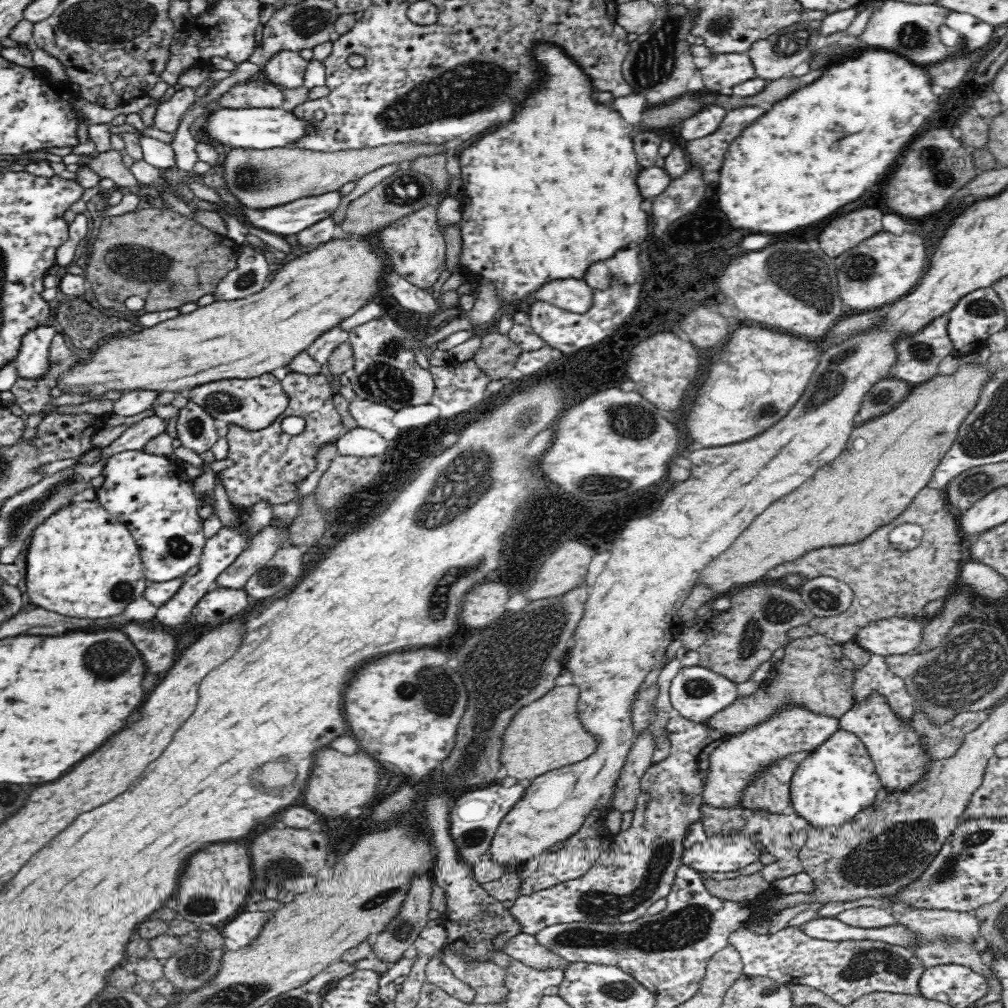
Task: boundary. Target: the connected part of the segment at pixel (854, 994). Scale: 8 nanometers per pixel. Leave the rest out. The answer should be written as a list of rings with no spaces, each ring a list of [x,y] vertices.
[[[793,927],[772,936],[740,928],[730,936],[729,942],[741,956],[744,975],[764,976],[785,985],[806,985],[824,992],[844,1007],[872,992],[921,995],[918,984],[926,969],[924,963],[910,948],[898,944],[872,940],[817,940]]]

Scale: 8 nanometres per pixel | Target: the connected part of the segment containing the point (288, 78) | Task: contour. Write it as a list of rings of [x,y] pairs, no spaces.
[[[284,50],[274,55],[264,66],[264,73],[274,85],[285,88],[300,88],[309,60],[305,60],[299,52]]]

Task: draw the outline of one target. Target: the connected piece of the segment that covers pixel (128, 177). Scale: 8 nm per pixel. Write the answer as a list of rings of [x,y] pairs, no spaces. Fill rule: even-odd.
[[[109,150],[100,153],[96,158],[87,163],[87,168],[102,178],[108,178],[118,187],[140,187],[132,171],[122,163],[125,152]]]

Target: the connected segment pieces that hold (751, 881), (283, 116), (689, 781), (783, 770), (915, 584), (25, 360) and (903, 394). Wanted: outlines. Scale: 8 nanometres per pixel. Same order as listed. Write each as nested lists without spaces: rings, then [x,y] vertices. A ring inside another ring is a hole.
[[[761,872],[749,876],[738,876],[732,880],[719,877],[718,880],[704,880],[703,883],[713,896],[742,904],[755,901],[760,894],[768,892],[771,888],[771,884],[762,877]]]
[[[221,108],[212,112],[207,119],[205,131],[208,141],[218,140],[224,146],[233,148],[254,148],[266,150],[270,148],[288,147],[298,142],[310,132],[310,121],[296,117],[292,111],[280,108]]]
[[[682,715],[670,717],[666,725],[671,748],[669,755],[662,761],[651,763],[641,780],[641,792],[638,794],[633,810],[631,826],[614,835],[608,852],[598,854],[595,864],[582,877],[556,884],[550,888],[538,890],[530,895],[520,896],[510,913],[521,923],[522,934],[536,935],[544,927],[554,924],[572,924],[578,922],[600,921],[604,924],[628,924],[646,915],[646,911],[656,901],[667,898],[674,886],[676,872],[684,854],[684,840],[688,836],[688,826],[703,818],[700,806],[703,802],[704,784],[708,778],[710,754],[729,736],[706,723],[685,719]]]
[[[794,752],[786,758],[776,760],[764,772],[742,790],[740,805],[754,810],[770,811],[774,814],[788,813],[792,810],[790,801],[790,780],[798,765],[811,753]]]
[[[930,486],[922,488],[920,494],[912,500],[912,504],[902,512],[893,522],[884,527],[878,528],[856,544],[844,544],[844,546],[826,546],[826,548],[816,548],[806,552],[800,560],[780,564],[776,568],[771,568],[766,572],[766,577],[780,578],[786,574],[796,573],[804,579],[812,579],[818,576],[828,575],[842,582],[845,582],[853,590],[853,600],[848,610],[844,610],[838,616],[822,617],[815,616],[808,626],[816,631],[816,634],[827,636],[829,639],[839,643],[845,643],[854,640],[856,633],[864,628],[868,623],[884,620],[890,617],[914,618],[914,620],[929,620],[925,612],[927,602],[942,599],[950,586],[956,582],[960,570],[960,560],[962,560],[962,548],[960,548],[960,536],[958,535],[959,526],[956,518],[950,514],[946,507],[947,497],[944,492]],[[905,524],[916,524],[923,529],[923,536],[920,544],[908,551],[900,551],[892,547],[888,541],[889,532],[895,527]]]
[[[40,326],[26,332],[20,344],[18,356],[13,359],[18,376],[37,380],[50,370],[50,344],[56,334],[54,327]]]
[[[889,378],[872,386],[861,404],[857,420],[868,422],[870,419],[890,413],[898,403],[902,403],[915,388],[914,383]]]

